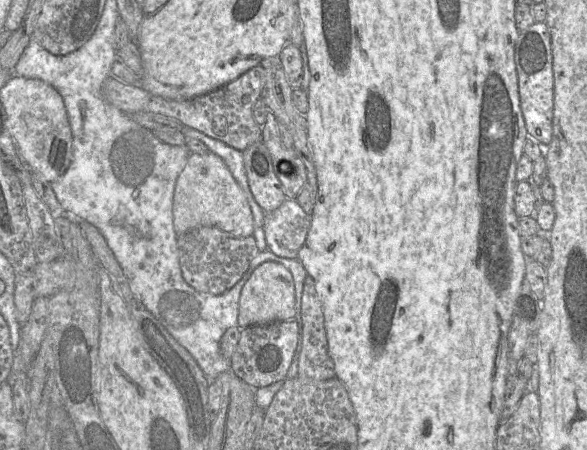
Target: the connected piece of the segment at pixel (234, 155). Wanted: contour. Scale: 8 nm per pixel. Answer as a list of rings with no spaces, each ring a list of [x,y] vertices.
[[[198,132],[198,137],[200,137],[200,141],[207,146],[209,151],[215,153],[224,161],[245,194],[253,215],[253,220],[257,221],[256,212],[257,210],[262,210],[262,208],[257,204],[250,190],[244,166],[243,152],[202,132]]]

